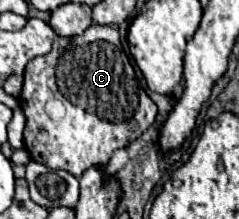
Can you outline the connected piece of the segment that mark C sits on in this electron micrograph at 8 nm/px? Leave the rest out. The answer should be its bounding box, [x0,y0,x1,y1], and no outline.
[19,24,157,178]

